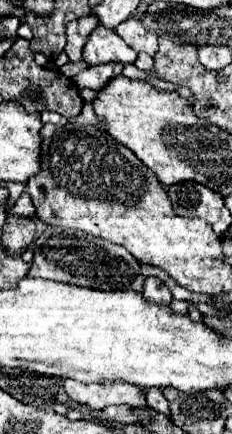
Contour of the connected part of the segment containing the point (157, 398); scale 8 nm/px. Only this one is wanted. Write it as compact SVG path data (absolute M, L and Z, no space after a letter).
M146 388L146 392L148 392L148 408L152 408L160 414L166 414L170 418L170 408L168 408L166 398L162 396L162 390L160 388Z

